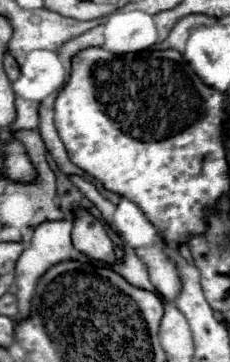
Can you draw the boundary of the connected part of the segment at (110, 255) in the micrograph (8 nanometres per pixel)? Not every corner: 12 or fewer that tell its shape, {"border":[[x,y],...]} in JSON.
{"border":[[77,209],[71,237],[87,257],[115,263],[101,221]]}

